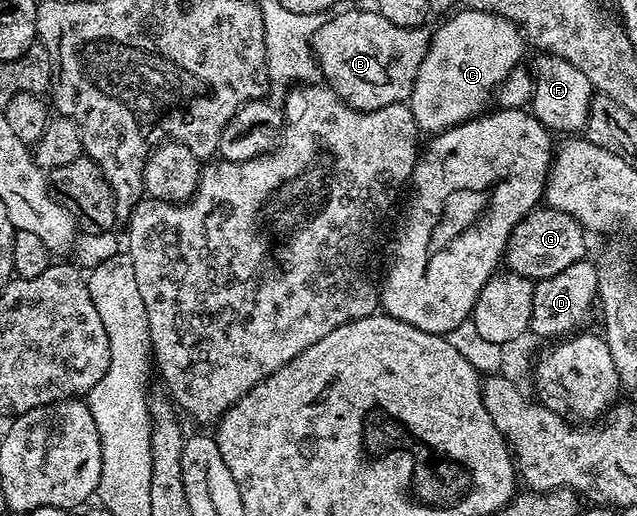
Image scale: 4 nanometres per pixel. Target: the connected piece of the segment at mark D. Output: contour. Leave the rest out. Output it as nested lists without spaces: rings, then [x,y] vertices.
[[[584,258],[555,277],[536,280],[529,331],[541,339],[553,339],[549,341],[572,336],[578,329],[584,328],[581,326],[588,321],[592,311],[594,314],[597,302],[597,264]]]

